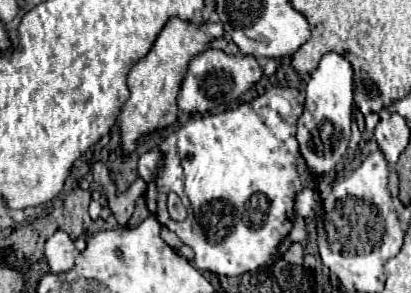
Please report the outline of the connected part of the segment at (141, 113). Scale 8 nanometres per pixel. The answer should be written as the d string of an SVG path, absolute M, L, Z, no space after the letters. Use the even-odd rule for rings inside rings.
M178 16L170 18L162 32L158 34L152 50L134 64L134 68L128 74L128 88L130 88L130 98L122 106L122 146L126 152L134 150L134 144L140 136L156 130L156 128L166 128L176 122L178 118L178 106L176 106L176 96L180 92L180 84L186 76L188 62L194 54L206 50L210 42L218 36L222 36L222 24L214 22L202 22L194 24L188 20L182 20Z

